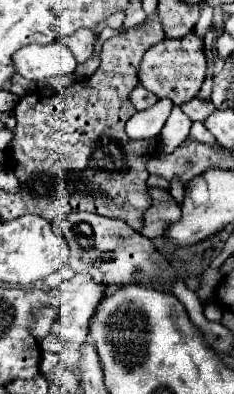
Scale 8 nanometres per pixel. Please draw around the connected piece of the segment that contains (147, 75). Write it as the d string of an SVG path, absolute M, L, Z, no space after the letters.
M189 32L183 38L175 40L163 40L155 44L147 54L143 56L143 62L139 66L139 82L153 92L157 98L169 98L175 106L181 106L189 100L193 100L207 76L207 58L205 58L205 44L203 38L195 32Z

